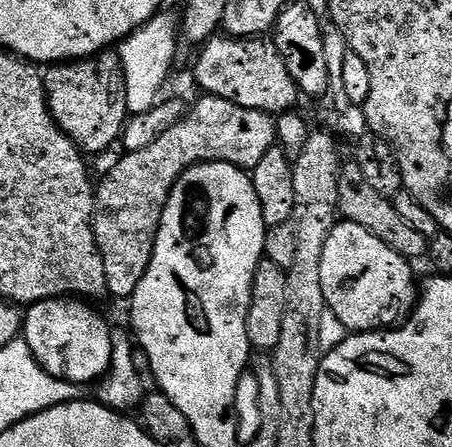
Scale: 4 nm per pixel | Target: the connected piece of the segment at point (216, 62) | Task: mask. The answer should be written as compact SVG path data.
M219 33L202 44L197 55L194 79L203 87L201 90L205 94L244 105L244 109L265 111L275 117L299 106L300 92L296 81L292 81L292 73L288 73L284 57L280 57L276 45L269 38L236 39L233 35Z

